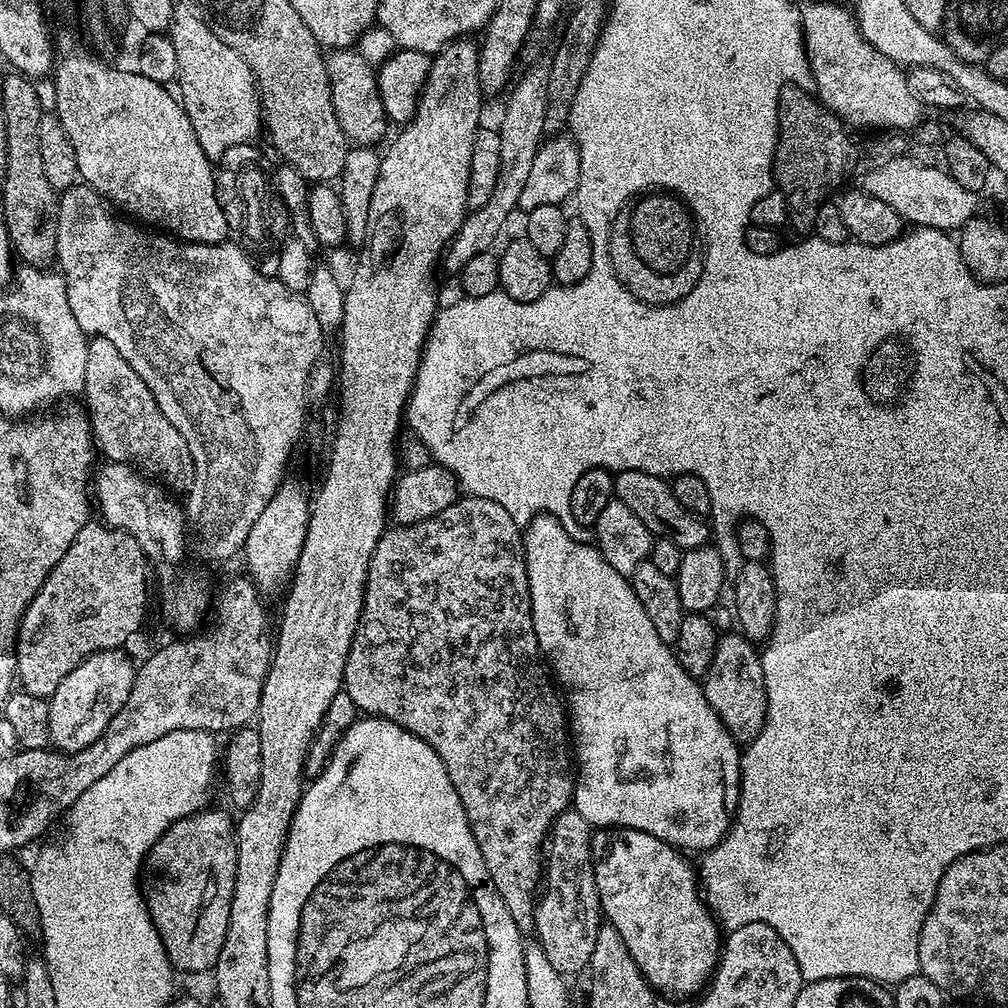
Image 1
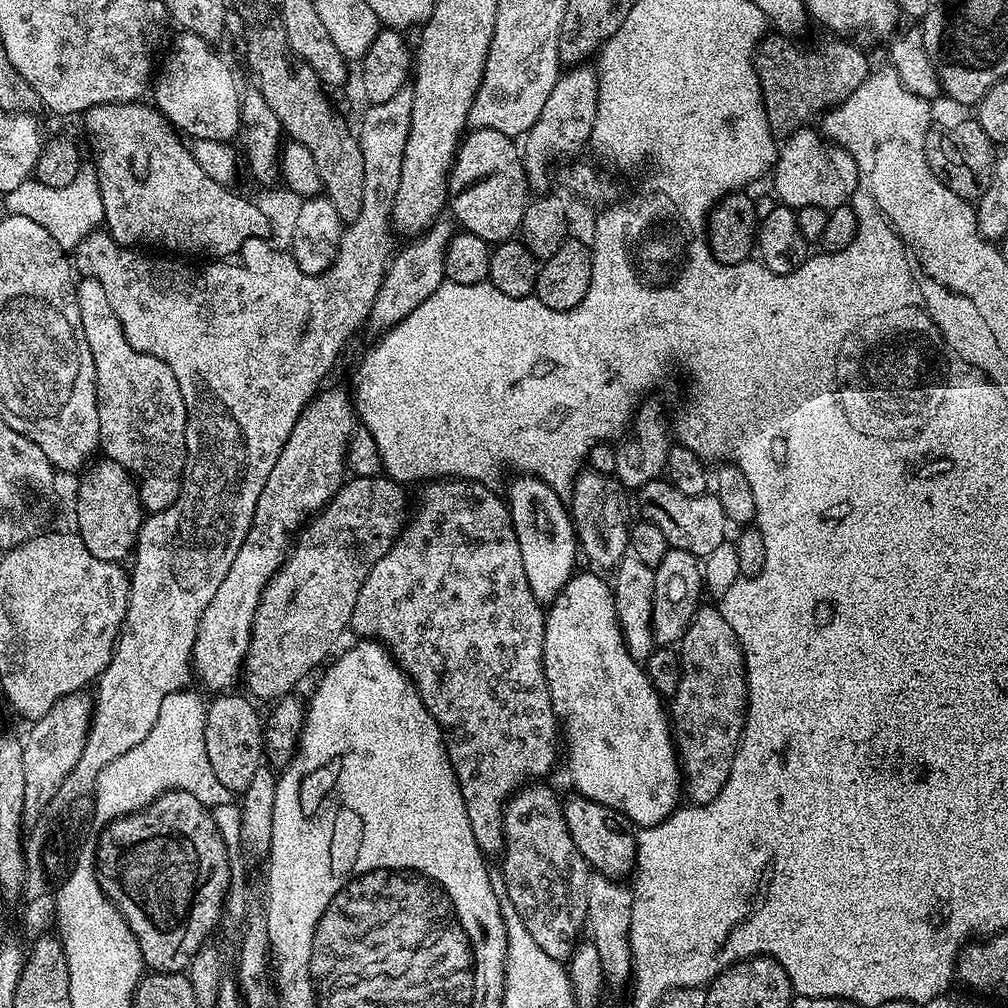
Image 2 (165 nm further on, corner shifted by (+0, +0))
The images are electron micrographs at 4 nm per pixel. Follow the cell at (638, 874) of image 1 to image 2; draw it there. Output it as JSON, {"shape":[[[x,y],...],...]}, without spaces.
{"shape":[[[572,794],[569,800],[563,801],[563,805],[566,830],[570,830],[570,838],[574,838],[574,846],[578,846],[589,869],[613,878],[624,878],[627,872],[629,875],[635,869],[636,832],[629,827],[623,815],[579,794]]]}

